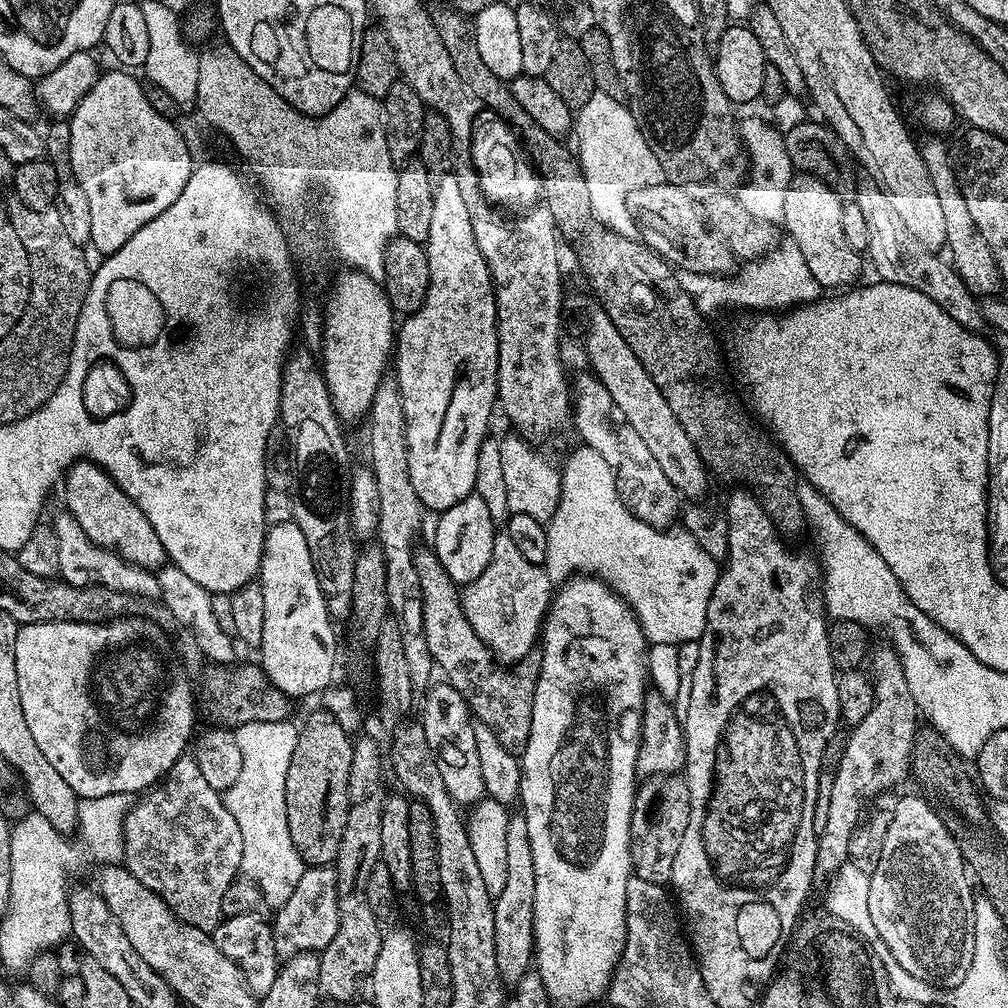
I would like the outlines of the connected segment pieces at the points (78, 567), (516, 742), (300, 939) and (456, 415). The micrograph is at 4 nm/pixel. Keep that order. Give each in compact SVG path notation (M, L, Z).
M67 510L61 511L61 516L54 520L54 527L58 538L61 580L74 587L106 587L111 591L121 591L122 594L138 596L145 600L155 600L159 597L160 578L153 569L134 566L111 552L109 548L92 542L86 530L78 526L78 522Z
M428 546L416 549L418 578L422 582L422 622L426 634L426 646L430 646L435 667L445 672L450 683L464 695L471 713L481 724L490 726L498 736L498 742L506 750L523 753L530 734L532 699L536 693L536 676L539 663L525 658L515 666L501 666L492 651L474 634L474 626L465 618L460 605L458 586L446 574L442 562L438 562L435 551Z
M305 867L302 878L298 878L298 886L294 886L294 894L286 898L282 907L275 909L274 916L276 920L271 921L274 946L281 958L303 952L323 952L330 942L334 942L334 934L338 934L340 911L335 867Z
M445 172L434 184L434 211L431 217L429 238L426 243L430 262L430 286L426 290L424 305L414 313L405 315L398 328L398 337L394 342L394 377L400 387L402 409L405 410L406 448L409 451L409 474L414 490L423 507L432 514L446 511L450 506L462 502L462 498L473 495L475 474L477 473L478 450L489 435L488 423L492 420L492 411L498 408L496 387L498 386L498 330L496 329L496 290L492 287L492 275L486 266L486 258L478 250L478 238L474 238L474 226L470 226L470 214L462 199L455 172Z

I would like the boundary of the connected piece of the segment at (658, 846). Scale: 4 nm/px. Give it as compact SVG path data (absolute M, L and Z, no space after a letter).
M676 774L676 784L650 784L646 779L644 782L648 785L648 788L641 783L636 789L636 796L632 799L632 817L630 818L630 854L632 855L632 871L638 878L646 878L646 882L654 882L655 884L668 886L672 883L674 858L678 854L678 846L682 846L682 834L686 834L686 822L690 822L690 790L688 789L687 779L680 774Z

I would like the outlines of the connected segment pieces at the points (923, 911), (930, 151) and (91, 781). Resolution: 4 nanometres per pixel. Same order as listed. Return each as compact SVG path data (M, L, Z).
M923 795L920 796L904 796L896 808L891 809L886 842L882 842L882 858L878 858L878 866L870 874L870 922L874 922L878 938L890 946L890 954L894 954L899 971L904 971L913 980L931 984L937 990L947 990L966 978L966 970L970 970L974 958L976 896L957 837L948 833L943 818Z
M928 138L925 144L919 145L922 154L922 162L926 162L926 170L930 174L930 182L934 186L934 195L938 197L944 225L946 226L946 252L950 257L950 263L955 268L962 282L969 291L978 298L992 298L1002 283L1002 277L998 266L994 262L994 254L982 238L982 230L978 230L974 218L970 215L970 210L966 207L966 198L960 189L960 183L956 177L956 168L952 164L952 154L949 145L943 144L943 139Z
M124 615L101 623L44 621L17 627L14 642L14 666L18 666L18 694L22 694L22 710L26 713L26 726L30 726L30 734L34 734L34 742L38 742L42 754L46 754L50 766L54 766L54 770L62 774L62 779L70 786L70 790L74 790L81 798L94 798L123 792L143 793L159 785L167 777L174 762L178 762L178 758L189 751L190 741L193 739L192 727L196 724L196 716L198 717L194 684L191 679L188 681L189 669L182 663L180 653L174 647L173 637L145 616Z

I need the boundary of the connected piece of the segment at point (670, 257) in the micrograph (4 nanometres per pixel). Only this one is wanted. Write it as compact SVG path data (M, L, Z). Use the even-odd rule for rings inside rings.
M683 184L646 185L637 187L628 198L633 218L639 228L639 239L650 250L657 252L663 260L680 272L693 272L703 276L731 276L737 271L736 255L712 232L704 219L701 201L691 196Z

